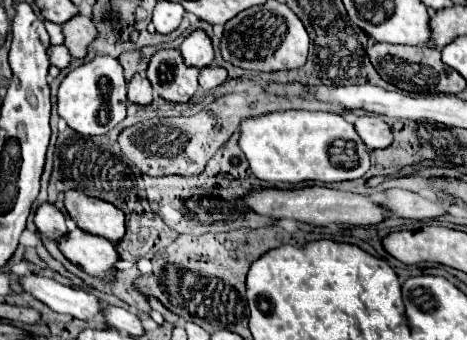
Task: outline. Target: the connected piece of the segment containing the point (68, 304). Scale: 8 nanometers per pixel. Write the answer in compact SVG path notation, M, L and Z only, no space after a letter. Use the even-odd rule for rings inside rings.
M42 275L22 277L22 287L36 299L46 303L52 311L68 313L74 319L88 321L100 315L104 309L104 305L92 293L60 285L54 279L46 279Z

